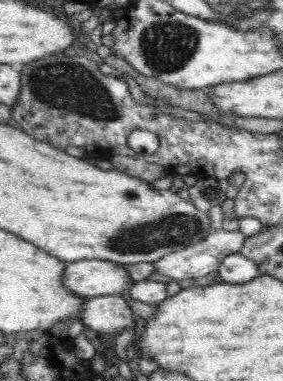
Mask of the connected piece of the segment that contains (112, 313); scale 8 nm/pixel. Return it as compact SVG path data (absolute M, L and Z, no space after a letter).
M100 295L84 300L81 323L91 331L116 335L127 327L135 330L136 315L121 295Z

